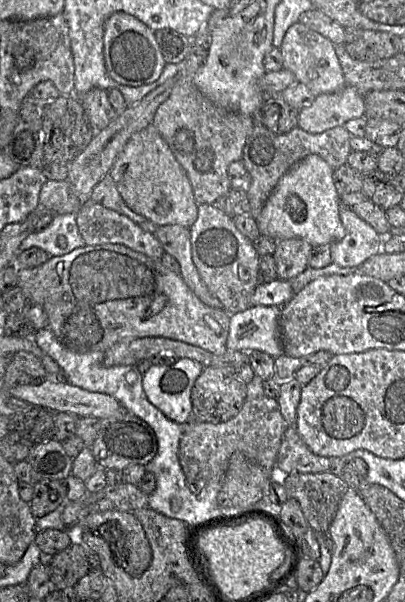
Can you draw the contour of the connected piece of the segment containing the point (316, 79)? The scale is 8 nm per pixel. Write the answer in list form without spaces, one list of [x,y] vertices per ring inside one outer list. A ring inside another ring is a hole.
[[[300,21],[288,28],[280,49],[284,59],[284,68],[291,71],[297,82],[306,85],[315,96],[334,93],[346,86],[335,45]]]

